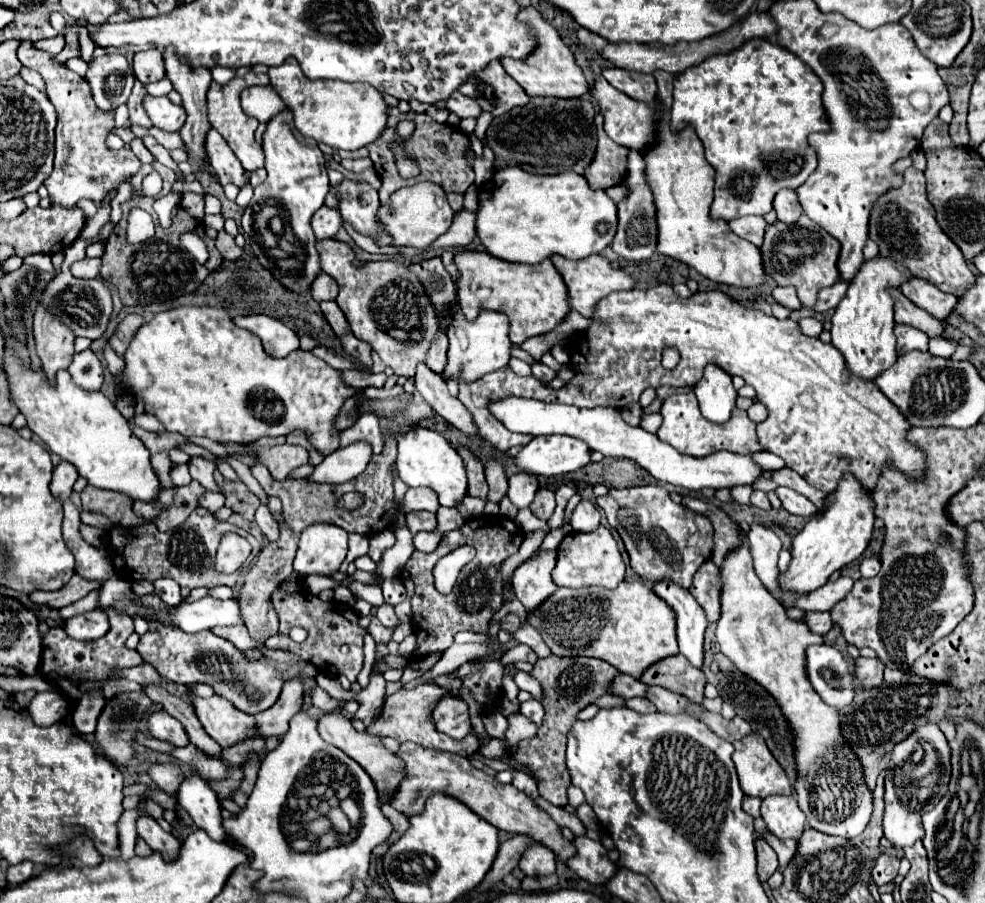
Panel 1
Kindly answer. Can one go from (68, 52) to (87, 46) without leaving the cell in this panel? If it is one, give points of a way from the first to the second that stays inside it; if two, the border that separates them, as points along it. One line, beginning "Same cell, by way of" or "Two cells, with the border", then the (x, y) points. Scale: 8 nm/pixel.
Two cells, with the border (80, 56), (78, 27), (85, 25)

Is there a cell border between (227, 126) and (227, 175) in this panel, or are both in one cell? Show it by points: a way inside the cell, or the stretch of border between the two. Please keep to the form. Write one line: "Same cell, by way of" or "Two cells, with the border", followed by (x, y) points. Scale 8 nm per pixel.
Two cells, with the border (212, 129), (216, 129), (224, 137), (224, 140), (228, 142), (232, 152), (236, 154), (248, 174)

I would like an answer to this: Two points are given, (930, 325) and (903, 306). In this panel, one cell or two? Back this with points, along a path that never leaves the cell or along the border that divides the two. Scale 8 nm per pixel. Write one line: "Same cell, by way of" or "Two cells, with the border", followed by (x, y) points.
Same cell, by way of (910, 309)

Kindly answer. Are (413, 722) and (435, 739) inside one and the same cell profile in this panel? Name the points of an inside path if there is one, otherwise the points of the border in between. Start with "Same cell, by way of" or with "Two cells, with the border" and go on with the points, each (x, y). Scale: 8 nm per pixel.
Same cell, by way of (426, 734)

